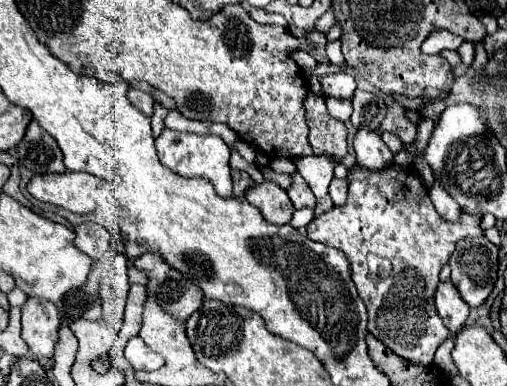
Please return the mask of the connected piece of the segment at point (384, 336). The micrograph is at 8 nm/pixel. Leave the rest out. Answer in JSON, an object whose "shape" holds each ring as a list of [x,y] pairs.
{"shape":[[[355,164],[347,180],[347,204],[313,218],[307,236],[347,254],[353,282],[369,312],[369,332],[401,358],[427,366],[433,362],[437,346],[449,338],[433,302],[439,272],[453,254],[457,240],[483,236],[481,216],[463,210],[457,222],[443,220],[411,164],[391,164],[385,170],[365,170]]]}

